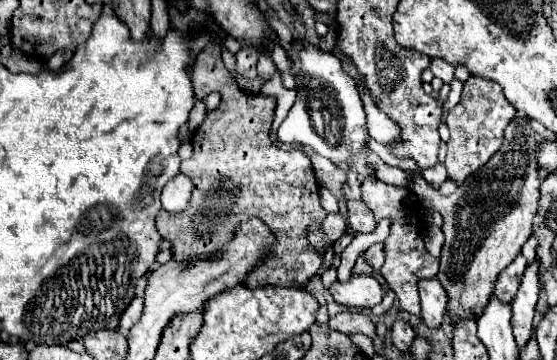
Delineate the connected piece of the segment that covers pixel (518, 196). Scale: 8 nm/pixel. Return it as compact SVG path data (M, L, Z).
M516 116L504 130L500 150L454 194L442 196L424 178L412 182L418 202L424 208L440 212L444 218L442 230L446 242L440 256L438 278L448 292L448 314L452 320L480 316L484 302L492 296L492 286L500 270L512 262L532 234L532 220L538 212L540 200L538 146L540 136L530 128L530 118Z

